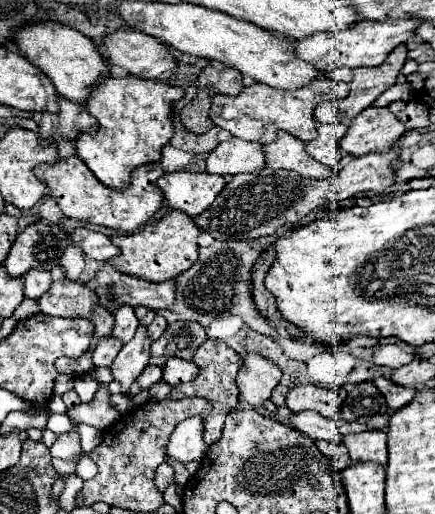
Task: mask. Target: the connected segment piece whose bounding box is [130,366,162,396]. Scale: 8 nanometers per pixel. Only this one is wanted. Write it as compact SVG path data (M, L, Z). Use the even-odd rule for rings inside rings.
M148 366L148 368L138 376L138 380L132 384L130 396L136 396L136 394L142 392L142 390L148 390L152 384L160 382L160 378L162 378L162 370L160 370L158 366Z

